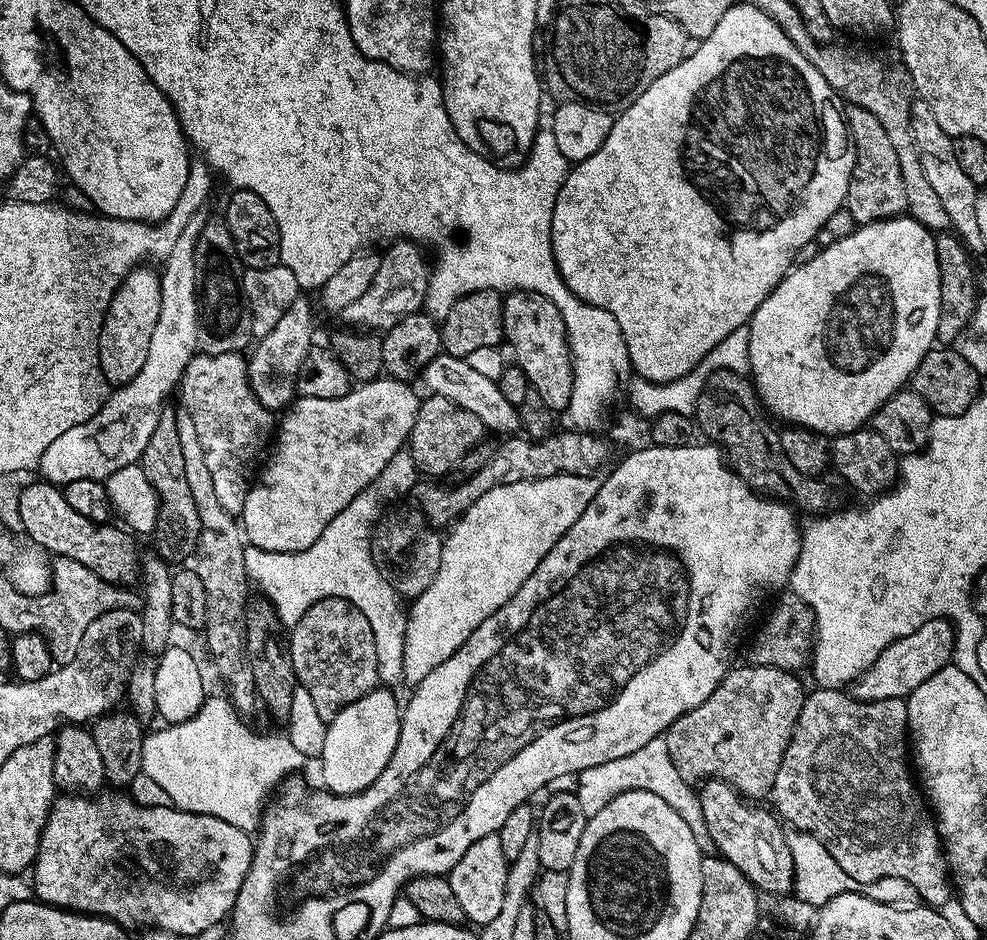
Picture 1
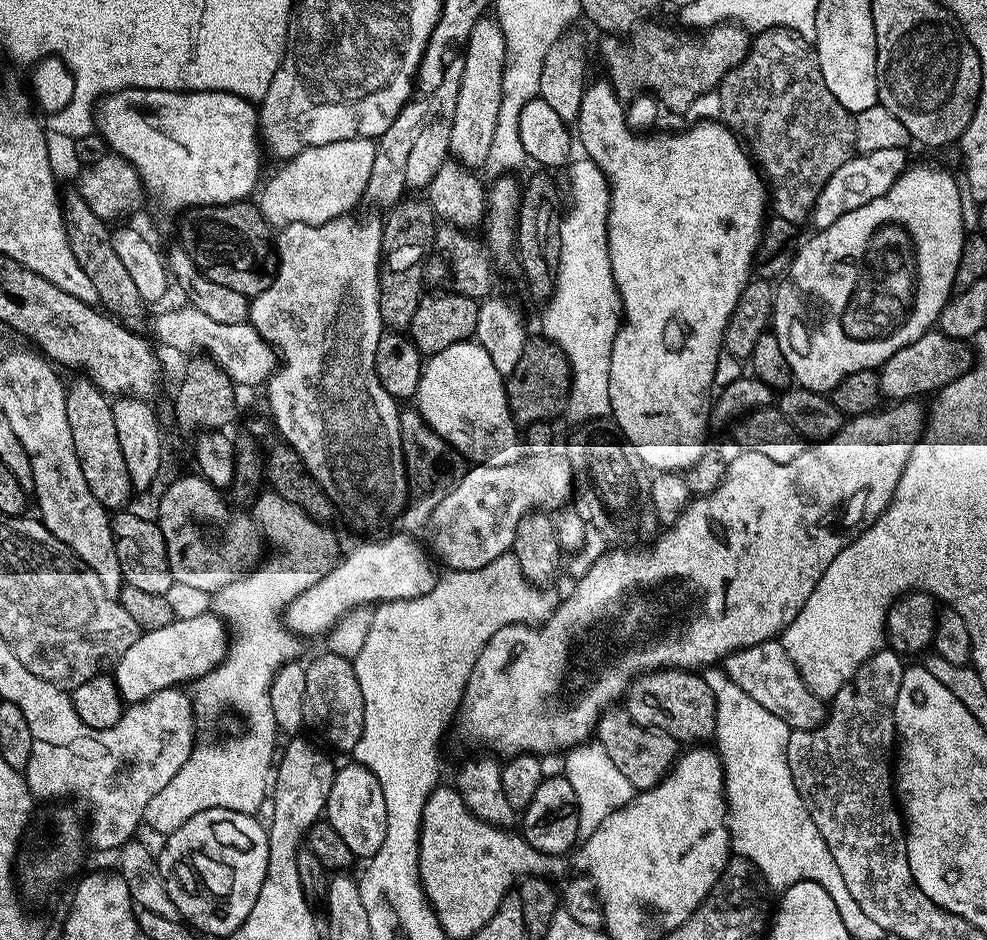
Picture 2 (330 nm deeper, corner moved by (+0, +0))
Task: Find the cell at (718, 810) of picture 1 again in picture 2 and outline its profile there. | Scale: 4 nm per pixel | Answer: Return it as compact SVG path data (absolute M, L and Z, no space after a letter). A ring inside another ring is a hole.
M613 706L600 715L596 722L595 739L610 754L614 766L630 778L633 789L647 790L659 784L668 775L678 755L678 741L664 732L638 726L623 707Z

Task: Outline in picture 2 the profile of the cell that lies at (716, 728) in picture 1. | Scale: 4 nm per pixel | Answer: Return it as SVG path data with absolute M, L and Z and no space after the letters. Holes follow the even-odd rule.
M662 668L637 675L622 700L638 726L655 729L678 742L708 742L715 730L715 698L700 674L683 668Z

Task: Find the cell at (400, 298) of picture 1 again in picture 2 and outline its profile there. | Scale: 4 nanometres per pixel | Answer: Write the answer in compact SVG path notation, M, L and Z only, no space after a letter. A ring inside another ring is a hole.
M485 14L479 16L474 22L474 30L470 30L470 38L468 39L466 47L462 52L462 59L464 61L464 69L462 70L462 86L458 86L458 106L454 109L454 126L450 129L450 144L448 151L453 161L459 162L466 168L473 170L479 169L479 164L482 165L487 161L490 154L490 146L494 138L494 126L496 125L496 118L498 116L498 106L502 102L502 74L504 73L504 61L506 60L506 38L502 34L502 26L496 20L495 15Z

